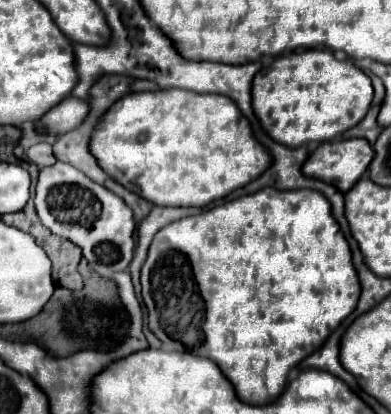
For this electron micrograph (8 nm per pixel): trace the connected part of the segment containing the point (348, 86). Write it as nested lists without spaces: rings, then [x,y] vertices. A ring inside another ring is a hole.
[[[307,49],[284,54],[258,71],[252,83],[252,109],[262,129],[286,147],[310,141],[332,141],[354,127],[372,103],[372,83],[349,59],[338,60],[327,49]]]

